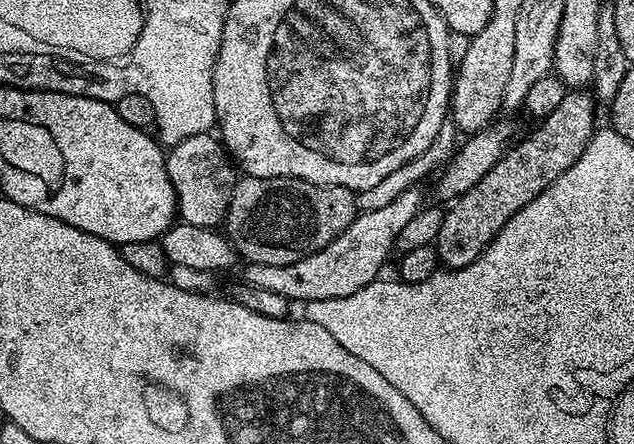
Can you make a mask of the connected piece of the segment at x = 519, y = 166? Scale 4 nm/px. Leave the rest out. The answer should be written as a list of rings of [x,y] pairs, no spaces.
[[[576,88],[565,93],[562,104],[558,104],[550,116],[539,119],[537,126],[540,127],[533,134],[525,133],[515,145],[505,150],[498,164],[494,164],[494,168],[490,168],[470,192],[444,210],[442,228],[438,228],[434,245],[437,256],[447,269],[466,268],[466,264],[478,260],[506,220],[526,208],[534,196],[550,188],[550,184],[554,184],[554,180],[558,180],[558,176],[562,176],[562,172],[571,168],[578,156],[586,152],[586,144],[590,144],[598,129],[596,109],[598,103],[587,89]]]

